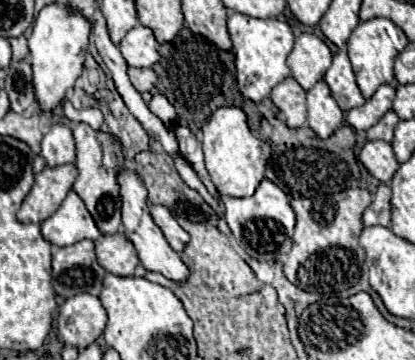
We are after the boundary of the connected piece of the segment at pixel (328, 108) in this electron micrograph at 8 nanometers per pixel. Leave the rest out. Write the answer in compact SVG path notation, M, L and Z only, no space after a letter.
M320 80L314 88L308 90L308 124L320 136L328 138L340 128L344 122L344 114L336 104L328 84Z

